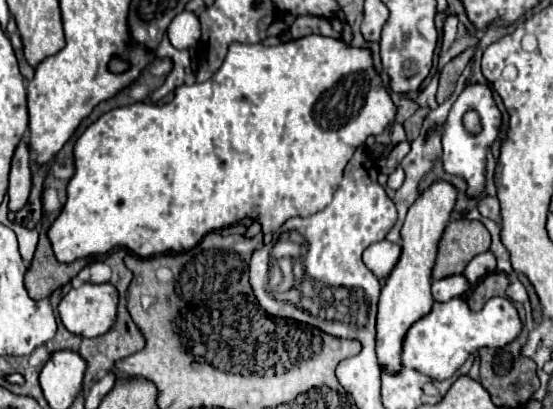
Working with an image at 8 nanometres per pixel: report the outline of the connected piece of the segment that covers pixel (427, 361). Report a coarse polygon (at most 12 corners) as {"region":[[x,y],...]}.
{"region":[[460,299],[434,303],[404,339],[402,365],[444,381],[522,323],[486,325]]}

